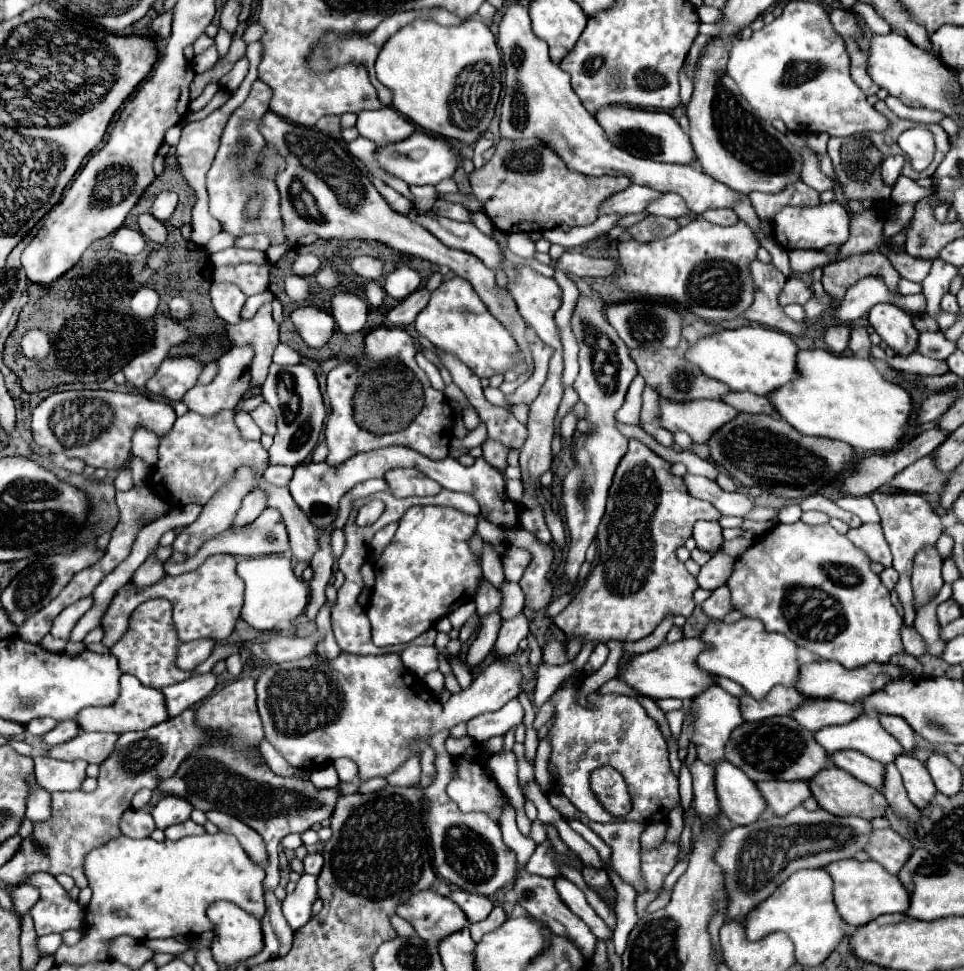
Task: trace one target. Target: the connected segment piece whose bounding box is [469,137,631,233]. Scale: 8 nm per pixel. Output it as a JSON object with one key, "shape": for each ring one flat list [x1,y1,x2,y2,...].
{"shape":[[505,137,495,145,495,155,481,169,471,173,473,195,483,203,493,225,505,233,545,231,559,225,591,225,597,219,597,205,611,193,629,187,629,179,619,177,587,177,569,171,565,161,541,141,509,141]]}

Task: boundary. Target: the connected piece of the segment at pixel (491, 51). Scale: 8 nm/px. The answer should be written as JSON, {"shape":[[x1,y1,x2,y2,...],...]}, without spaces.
{"shape":[[419,17,385,41,375,61,375,71,377,79,393,91,393,107,399,113,431,133,453,137,465,143,473,143,487,131,501,93,501,53,489,25,479,19,467,19,461,25,445,27,433,19]]}

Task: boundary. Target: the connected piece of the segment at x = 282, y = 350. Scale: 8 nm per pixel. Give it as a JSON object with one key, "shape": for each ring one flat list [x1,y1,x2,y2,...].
{"shape":[[279,343,273,353,273,363,277,363,277,365,297,365,297,363,301,363,301,359,303,359,303,355,299,355,297,351,293,351,291,347,287,347,283,343]]}

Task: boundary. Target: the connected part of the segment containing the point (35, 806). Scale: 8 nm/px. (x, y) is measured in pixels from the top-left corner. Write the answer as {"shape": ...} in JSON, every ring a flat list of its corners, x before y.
{"shape":[[37,783,31,785,31,797,27,801,27,819,31,819,33,823,41,823,41,821,47,821,49,815,51,815,51,809,49,809,49,799,47,799,47,791,41,789]]}

